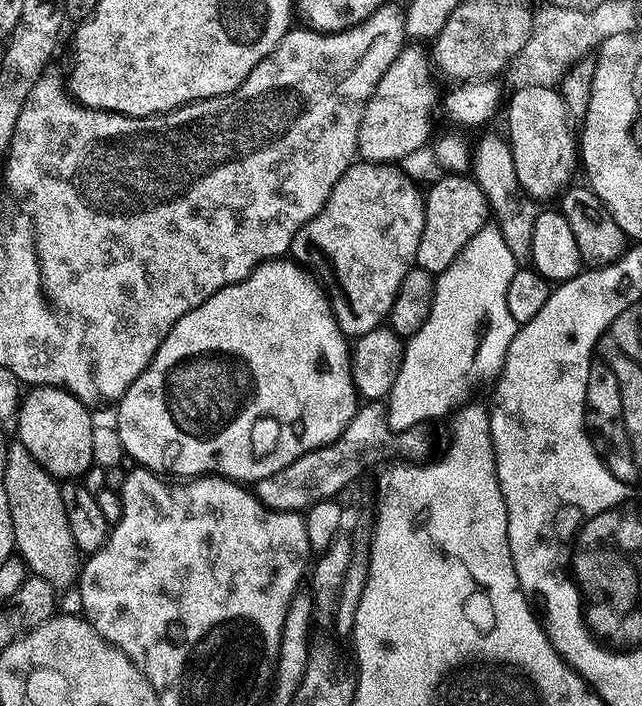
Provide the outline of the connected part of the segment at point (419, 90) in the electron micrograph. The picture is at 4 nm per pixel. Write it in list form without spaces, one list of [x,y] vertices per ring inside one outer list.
[[[406,46],[398,54],[398,58],[394,58],[394,62],[390,62],[390,70],[386,70],[386,74],[382,74],[382,82],[378,82],[378,86],[374,86],[374,94],[370,94],[370,102],[366,102],[366,110],[362,114],[362,126],[358,126],[358,152],[363,159],[373,162],[404,162],[400,160],[414,155],[427,142],[428,135],[432,132],[432,111],[438,108],[438,96],[436,100],[436,80],[432,77],[432,72],[434,73],[434,64],[425,49],[423,52],[420,48]]]

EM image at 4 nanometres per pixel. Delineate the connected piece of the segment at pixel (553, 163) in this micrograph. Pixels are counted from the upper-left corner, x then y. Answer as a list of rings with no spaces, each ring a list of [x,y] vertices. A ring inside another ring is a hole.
[[[526,86],[512,93],[506,100],[506,139],[514,154],[514,174],[518,174],[518,182],[533,201],[559,197],[573,183],[572,171],[578,168],[578,136],[574,128],[572,132],[568,107],[555,87]]]

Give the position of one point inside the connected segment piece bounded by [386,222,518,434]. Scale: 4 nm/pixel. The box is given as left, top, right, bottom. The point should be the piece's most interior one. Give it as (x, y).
(463, 343)

